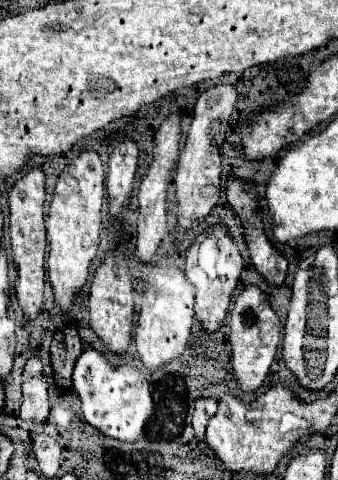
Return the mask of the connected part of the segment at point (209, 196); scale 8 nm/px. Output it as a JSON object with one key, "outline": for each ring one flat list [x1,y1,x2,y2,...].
{"outline":[[219,84,201,92,195,112,193,124,189,128,185,148,179,156,177,164,177,198,179,198,179,234,191,228,191,222,197,218,205,218,211,208,217,204,221,194,221,144,225,142,227,130,231,130,231,118,235,114,237,104,237,88,235,84]]}

